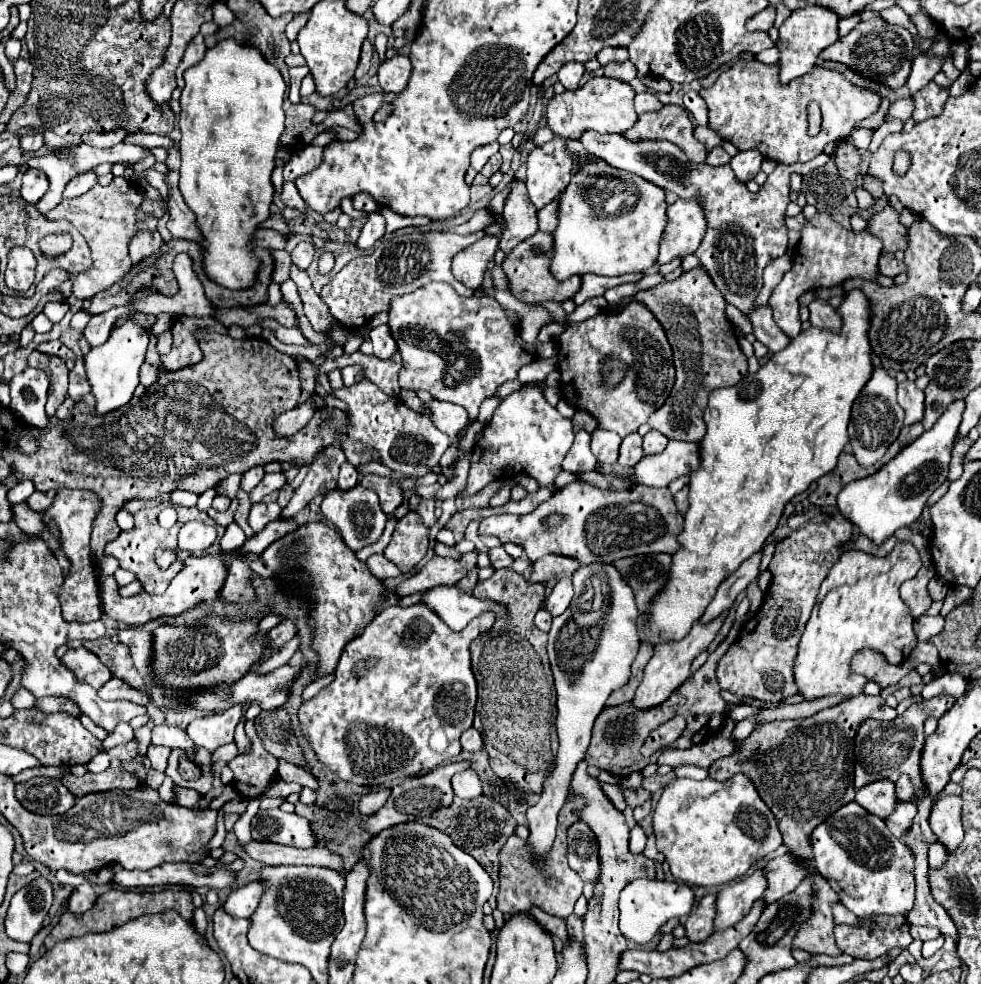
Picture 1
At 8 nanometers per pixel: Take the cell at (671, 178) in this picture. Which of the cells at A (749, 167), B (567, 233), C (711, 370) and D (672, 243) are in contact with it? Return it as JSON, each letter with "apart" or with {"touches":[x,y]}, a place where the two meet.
{"A":{"touches":[735,177]},"B":{"touches":[626,170]},"C":{"touches":[713,284]},"D":{"touches":[704,217]}}

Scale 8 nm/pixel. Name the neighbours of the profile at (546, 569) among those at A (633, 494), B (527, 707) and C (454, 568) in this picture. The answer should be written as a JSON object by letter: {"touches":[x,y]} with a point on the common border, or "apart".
{"A":{"touches":[559,555]},"B":{"touches":[535,582]},"C":"apart"}

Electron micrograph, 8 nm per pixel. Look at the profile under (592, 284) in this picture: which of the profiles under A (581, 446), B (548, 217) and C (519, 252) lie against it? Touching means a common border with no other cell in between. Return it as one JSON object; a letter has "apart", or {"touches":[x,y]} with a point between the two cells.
{"A":"apart","B":"apart","C":{"touches":[577,288]}}

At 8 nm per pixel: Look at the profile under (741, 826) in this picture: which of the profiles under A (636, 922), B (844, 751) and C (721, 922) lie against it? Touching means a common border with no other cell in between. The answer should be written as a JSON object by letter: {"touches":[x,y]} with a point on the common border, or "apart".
{"A":{"touches":[683,882]},"B":{"touches":[758,794]},"C":{"touches":[734,880]}}

